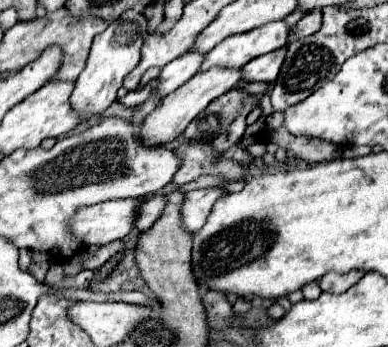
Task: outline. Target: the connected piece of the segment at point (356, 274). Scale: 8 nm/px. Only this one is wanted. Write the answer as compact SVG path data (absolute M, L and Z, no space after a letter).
M350 271L346 275L340 275L340 273L326 273L322 279L320 279L320 289L322 291L328 291L328 293L344 293L346 289L350 289L358 279L362 279L364 273L362 271Z

